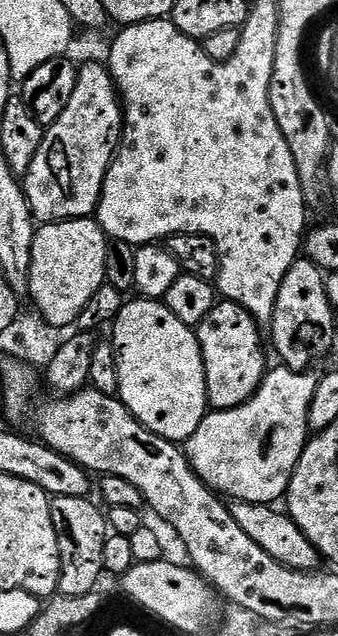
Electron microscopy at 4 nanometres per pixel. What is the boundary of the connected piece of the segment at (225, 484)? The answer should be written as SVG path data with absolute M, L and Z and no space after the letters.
M286 368L274 370L264 377L258 392L244 406L208 413L195 435L185 443L187 461L195 469L195 475L216 495L231 497L235 502L251 502L255 506L278 503L275 501L286 495L293 472L299 467L303 449L309 441L307 421L319 378L311 372L299 373Z

